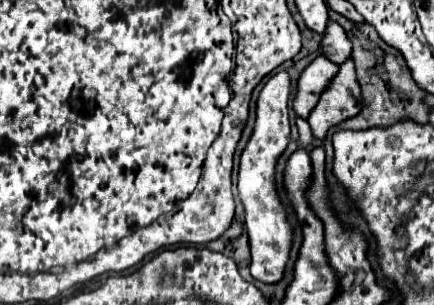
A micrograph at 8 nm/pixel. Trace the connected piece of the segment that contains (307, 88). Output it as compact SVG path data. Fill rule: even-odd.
M319 55L315 57L299 75L297 81L297 93L293 99L293 109L299 117L307 119L307 113L311 111L311 105L319 99L319 93L323 91L323 85L335 75L335 63L331 63L327 57Z

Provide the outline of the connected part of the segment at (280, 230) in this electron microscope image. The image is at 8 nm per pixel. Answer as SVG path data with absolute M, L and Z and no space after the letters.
M279 71L273 75L257 97L257 117L251 139L247 141L241 157L239 157L239 179L237 191L239 199L245 207L245 227L249 233L251 247L251 275L261 283L277 283L281 279L283 267L289 259L291 247L291 225L287 223L285 209L275 193L275 177L273 167L275 159L283 153L289 141L289 75L287 71Z

